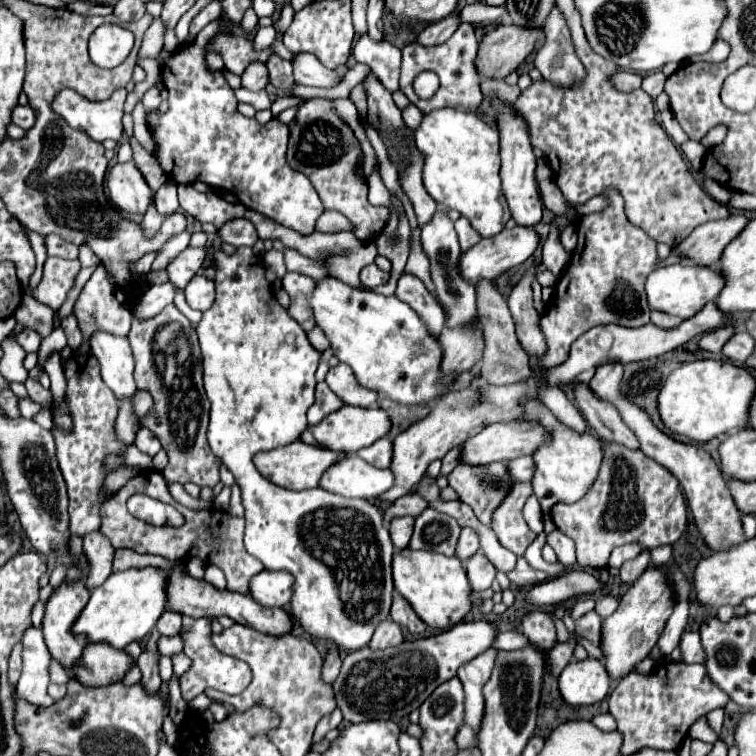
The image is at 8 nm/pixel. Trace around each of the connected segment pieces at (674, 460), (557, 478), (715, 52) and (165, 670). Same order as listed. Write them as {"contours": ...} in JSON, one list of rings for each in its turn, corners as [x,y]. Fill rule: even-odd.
{"contours":[[[[604,364],[596,370],[596,376],[590,380],[590,390],[594,390],[594,394],[598,394],[598,398],[606,398],[606,402],[610,402],[612,406],[618,408],[618,412],[622,414],[622,420],[626,422],[626,426],[630,426],[630,430],[634,430],[638,442],[640,442],[640,450],[650,456],[652,460],[656,460],[658,464],[662,464],[664,468],[668,468],[676,480],[680,482],[684,496],[688,500],[688,506],[692,510],[694,522],[698,526],[698,530],[702,532],[706,544],[718,552],[718,550],[726,550],[734,544],[744,542],[744,532],[742,532],[742,522],[740,522],[740,512],[730,496],[730,492],[726,490],[724,478],[722,478],[722,470],[720,466],[714,462],[714,458],[702,450],[700,446],[694,444],[684,444],[674,440],[672,436],[664,434],[650,418],[650,414],[646,414],[646,410],[642,410],[640,406],[634,406],[634,402],[630,402],[624,394],[622,394],[622,364]]],[[[524,400],[524,404],[526,404],[524,420],[536,420],[552,432],[552,444],[540,446],[532,456],[536,462],[536,474],[532,478],[534,494],[538,496],[544,514],[548,514],[550,508],[556,506],[558,502],[566,504],[578,502],[580,498],[584,498],[590,486],[594,486],[594,478],[598,478],[598,470],[602,464],[602,446],[596,436],[576,434],[570,428],[562,426],[546,406],[534,400]]],[[[716,40],[714,46],[710,48],[710,52],[702,54],[702,56],[694,56],[694,60],[706,60],[706,62],[724,62],[730,54],[730,46],[724,40]]],[[[158,654],[158,668],[160,668],[160,678],[164,682],[168,682],[170,676],[172,676],[172,660],[162,656],[162,654]]]]}

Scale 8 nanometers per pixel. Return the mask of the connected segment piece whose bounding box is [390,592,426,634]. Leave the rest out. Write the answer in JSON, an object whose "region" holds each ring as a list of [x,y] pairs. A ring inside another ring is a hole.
{"region":[[[394,592],[394,602],[392,602],[390,618],[394,622],[398,622],[400,626],[404,626],[410,634],[424,634],[424,630],[426,630],[426,624],[414,614],[412,606],[398,592]]]}

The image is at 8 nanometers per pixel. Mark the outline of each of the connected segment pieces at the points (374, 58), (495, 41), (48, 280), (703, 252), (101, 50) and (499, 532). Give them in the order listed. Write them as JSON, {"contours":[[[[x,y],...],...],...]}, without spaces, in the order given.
{"contours":[[[[368,34],[360,36],[352,52],[356,62],[364,62],[378,76],[378,80],[390,90],[398,90],[398,74],[400,74],[400,50],[386,42],[374,42]]],[[[502,24],[488,32],[478,50],[476,66],[486,78],[506,78],[510,70],[516,70],[524,58],[534,50],[542,38],[542,30],[522,30],[522,26]]],[[[46,258],[44,276],[34,292],[34,298],[48,304],[54,310],[58,310],[64,304],[64,300],[68,298],[68,292],[74,288],[80,268],[82,268],[80,260]]],[[[732,214],[724,220],[714,220],[698,226],[682,244],[674,248],[678,254],[686,254],[690,262],[716,268],[724,248],[746,228],[748,216]]],[[[104,24],[90,36],[90,56],[98,66],[114,68],[126,60],[134,44],[132,32],[118,24]]],[[[516,482],[506,500],[494,510],[492,516],[492,528],[498,538],[498,542],[512,550],[516,556],[522,556],[528,544],[536,538],[536,534],[528,528],[522,508],[526,500],[532,496],[532,486],[530,482]]]]}

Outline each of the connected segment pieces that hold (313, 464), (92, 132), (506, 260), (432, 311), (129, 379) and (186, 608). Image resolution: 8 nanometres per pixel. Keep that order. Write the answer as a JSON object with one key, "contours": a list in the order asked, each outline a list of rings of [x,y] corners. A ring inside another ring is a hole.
{"contours":[[[[298,440],[292,446],[282,446],[282,448],[276,448],[270,452],[260,452],[254,458],[254,464],[260,470],[260,474],[264,478],[268,478],[270,482],[274,482],[282,488],[288,488],[288,490],[306,490],[306,488],[318,488],[318,482],[320,482],[322,474],[326,472],[326,468],[334,466],[334,462],[340,462],[346,456],[348,456],[346,452],[334,452],[334,450],[310,446],[302,440]]],[[[120,88],[102,102],[88,102],[76,93],[70,89],[62,90],[54,98],[52,108],[60,116],[64,116],[64,120],[72,128],[88,132],[88,136],[96,142],[104,142],[106,138],[120,140],[123,134],[122,117],[127,90]]],[[[514,226],[510,230],[504,230],[502,234],[498,234],[496,238],[492,240],[480,240],[476,246],[472,246],[470,250],[466,250],[462,256],[460,256],[460,272],[462,276],[470,282],[470,284],[476,284],[478,278],[488,278],[492,280],[494,276],[498,276],[500,272],[504,270],[512,270],[516,266],[520,266],[522,262],[526,262],[534,252],[536,248],[540,246],[540,234],[534,230],[534,228],[528,228],[528,226]]],[[[402,274],[398,280],[396,296],[418,312],[418,316],[426,322],[426,328],[430,330],[430,334],[434,334],[434,338],[440,336],[444,326],[444,310],[436,302],[436,298],[426,290],[420,278]]],[[[102,330],[88,338],[90,352],[102,368],[102,380],[112,388],[116,398],[132,398],[136,392],[134,382],[134,356],[128,338],[118,338]]],[[[180,568],[170,572],[170,582],[168,582],[168,610],[192,616],[192,618],[220,618],[220,616],[230,616],[234,622],[238,624],[246,624],[252,626],[256,630],[262,630],[264,634],[286,634],[290,632],[292,620],[288,616],[288,612],[284,608],[266,608],[260,606],[258,602],[252,600],[252,596],[248,594],[238,594],[232,590],[218,590],[212,584],[206,584],[204,580],[194,580],[192,576],[188,576],[186,572],[182,572]]]]}

